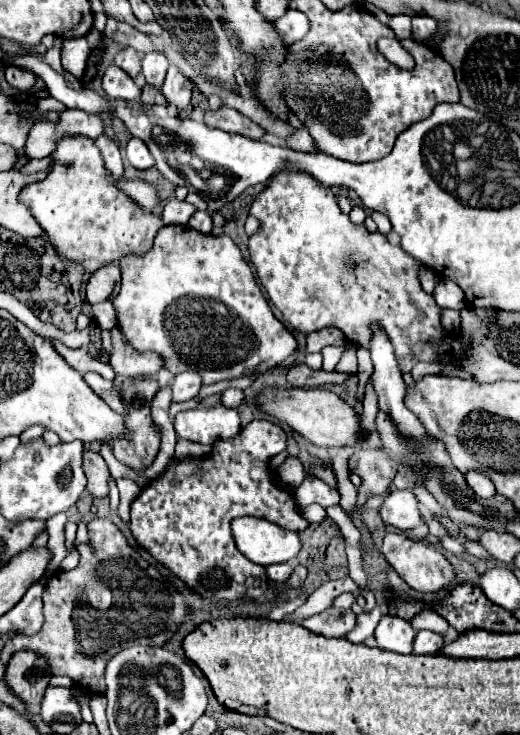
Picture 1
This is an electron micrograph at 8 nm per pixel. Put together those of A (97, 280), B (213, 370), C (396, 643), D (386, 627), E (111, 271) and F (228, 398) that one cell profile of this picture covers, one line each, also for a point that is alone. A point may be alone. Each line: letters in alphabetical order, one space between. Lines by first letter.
A E
B
C D
F

